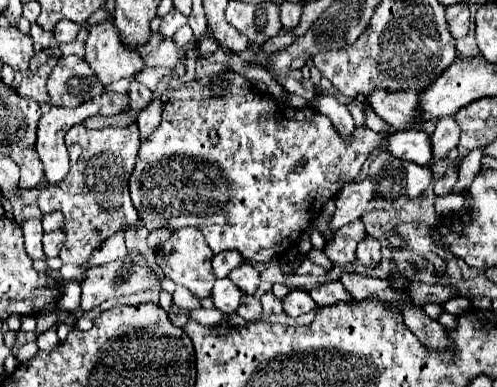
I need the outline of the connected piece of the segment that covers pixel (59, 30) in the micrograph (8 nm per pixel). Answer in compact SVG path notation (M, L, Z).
M60 20L54 28L54 36L56 36L58 42L72 42L76 38L78 30L80 30L78 24L74 24L70 20Z

